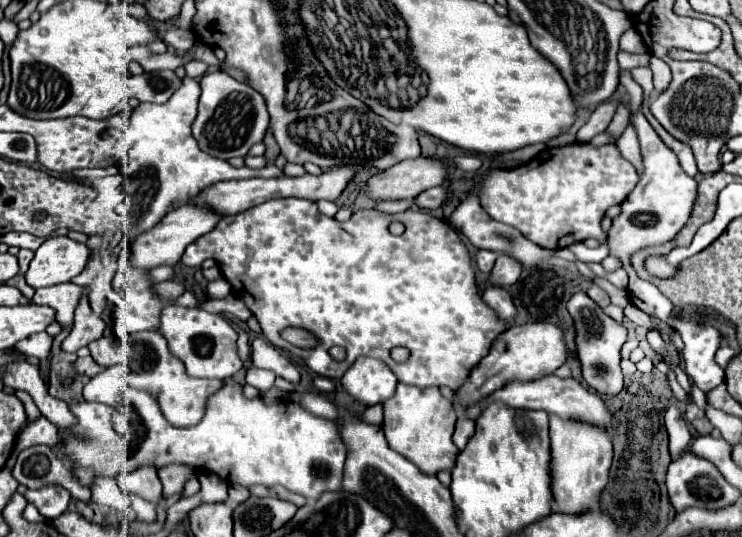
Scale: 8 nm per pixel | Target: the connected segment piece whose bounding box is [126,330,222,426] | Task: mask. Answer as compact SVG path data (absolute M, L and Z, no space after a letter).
M146 330L146 332L136 332L128 340L128 378L126 384L130 388L146 390L152 394L158 404L162 414L166 416L168 422L174 426L192 426L198 424L206 412L206 402L208 396L218 392L222 388L222 380L202 380L202 378L190 378L184 372L182 360L174 358L166 346L166 338L158 330Z

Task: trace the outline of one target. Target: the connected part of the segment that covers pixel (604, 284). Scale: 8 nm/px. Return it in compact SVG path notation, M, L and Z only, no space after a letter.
M592 278L592 282L594 282L594 284L598 284L602 290L606 290L606 292L608 292L608 296L610 296L610 302L612 302L612 304L618 304L620 308L626 308L626 304L630 302L628 292L626 292L626 290L616 288L616 286L612 286L608 280L604 280L604 278Z

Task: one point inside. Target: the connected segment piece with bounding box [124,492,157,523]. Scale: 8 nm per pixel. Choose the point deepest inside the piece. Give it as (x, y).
(146, 511)

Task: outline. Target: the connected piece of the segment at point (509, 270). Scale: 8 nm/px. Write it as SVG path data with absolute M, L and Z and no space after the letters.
M498 256L494 268L488 276L488 284L500 286L500 288L510 288L512 284L518 282L520 272L522 272L522 266L516 260L512 260L508 256Z

